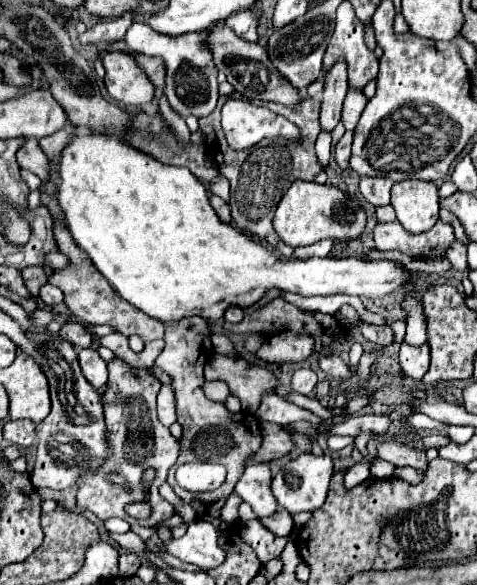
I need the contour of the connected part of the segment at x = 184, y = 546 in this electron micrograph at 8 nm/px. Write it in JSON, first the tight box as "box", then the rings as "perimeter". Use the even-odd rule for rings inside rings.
{"box":[163,521,225,569],"perimeter":[[[205,521],[189,523],[189,529],[179,539],[163,543],[163,553],[179,557],[201,569],[213,569],[225,561],[225,551],[217,545],[217,529]]]}

